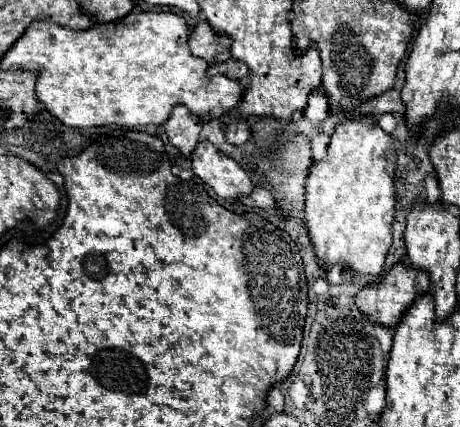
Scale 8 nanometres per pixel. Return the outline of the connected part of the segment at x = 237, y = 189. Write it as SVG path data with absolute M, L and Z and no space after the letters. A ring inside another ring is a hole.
M206 141L198 143L192 153L192 169L208 187L212 187L218 197L230 203L250 195L254 189L254 183L246 171L234 159L222 155L216 151L216 147L212 147L212 143Z

